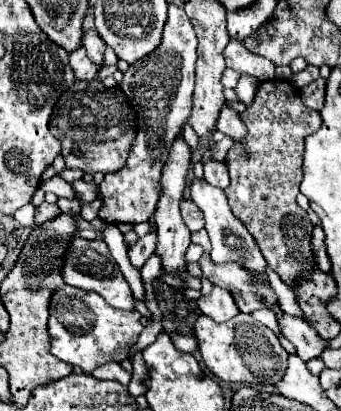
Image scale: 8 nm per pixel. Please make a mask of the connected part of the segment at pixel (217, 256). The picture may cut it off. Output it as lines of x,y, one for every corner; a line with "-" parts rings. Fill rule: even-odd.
192,181
190,199
204,213
206,231
208,231
210,241
212,241
212,251
210,251
212,261
214,263
242,263
242,267
246,267
248,271
254,271
254,275
258,275
258,279
262,279
262,283
266,283
266,287
270,287
268,275
266,275
268,263
262,257
258,245
254,243
254,237
250,235
250,231
246,231
246,225
230,211
230,205
228,205
224,191
218,187
210,187
206,181

